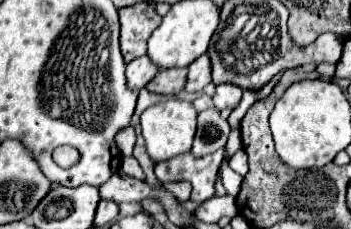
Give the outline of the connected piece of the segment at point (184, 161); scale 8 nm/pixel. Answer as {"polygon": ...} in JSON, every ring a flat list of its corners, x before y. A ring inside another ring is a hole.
{"polygon":[[223,150,215,154,195,158,191,152,185,156,175,156,169,162,161,162,155,166,155,176,161,184,175,180,189,180,193,184,191,200,203,202,215,196,215,180,223,160]]}

